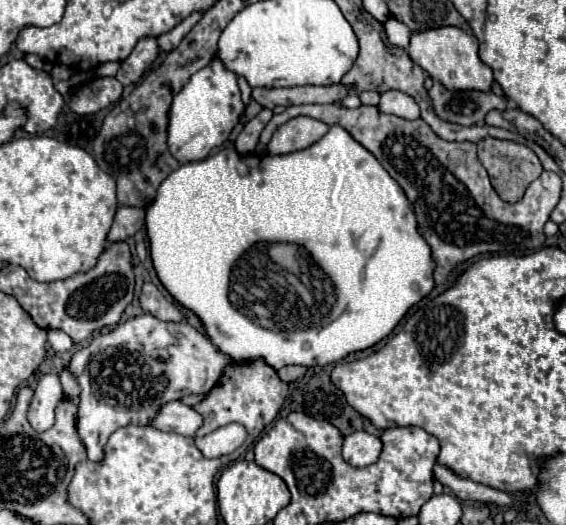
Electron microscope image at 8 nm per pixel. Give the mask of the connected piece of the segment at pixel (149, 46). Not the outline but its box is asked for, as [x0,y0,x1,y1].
[116,37,160,85]

